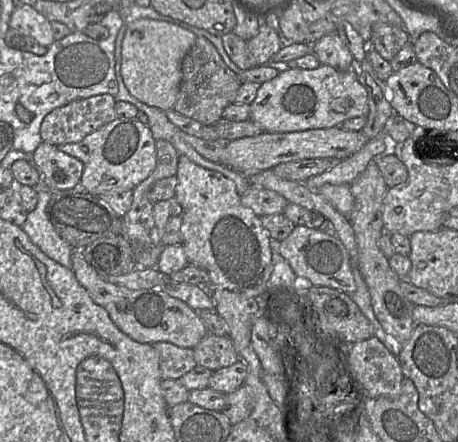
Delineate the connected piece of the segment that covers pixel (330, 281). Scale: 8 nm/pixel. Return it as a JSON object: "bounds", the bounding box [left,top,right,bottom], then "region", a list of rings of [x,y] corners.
{"bounds":[279,225,356,295],"region":[[[303,225],[294,227],[291,234],[279,243],[280,255],[289,263],[299,278],[309,280],[313,286],[326,286],[351,295],[356,291],[352,259],[336,235]]]}

